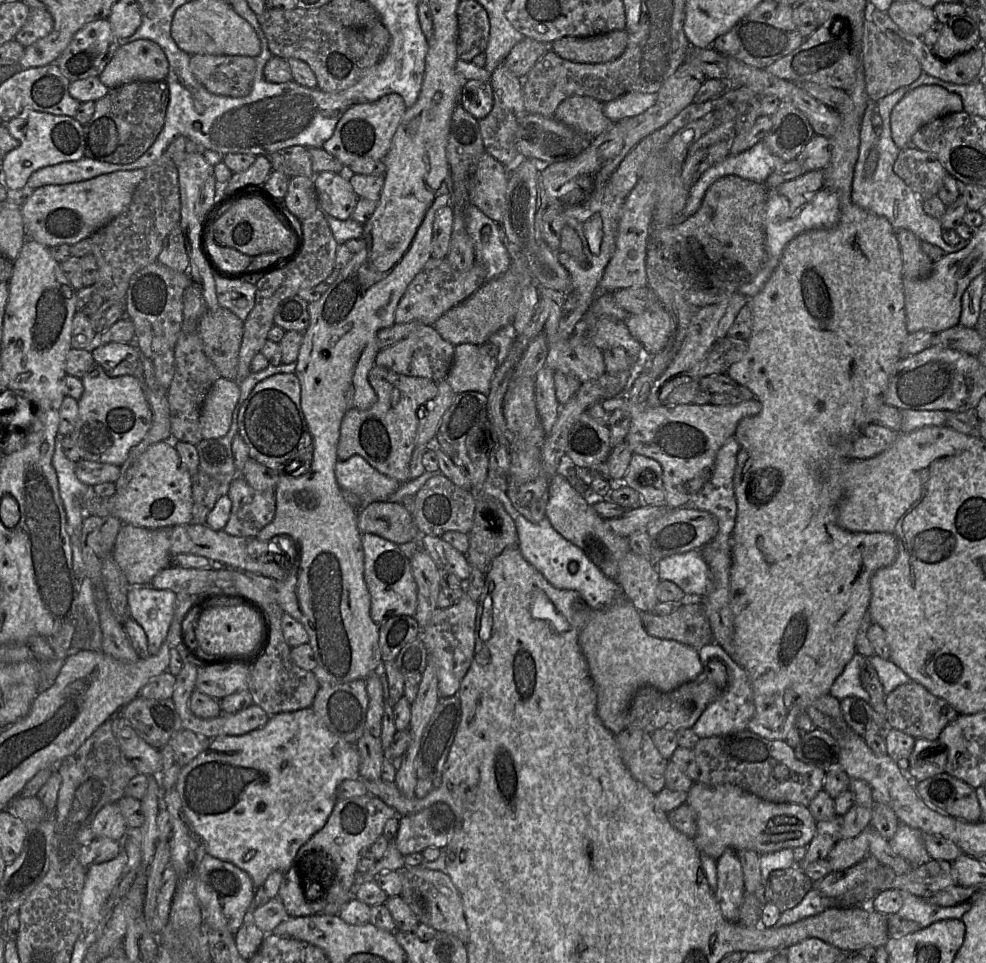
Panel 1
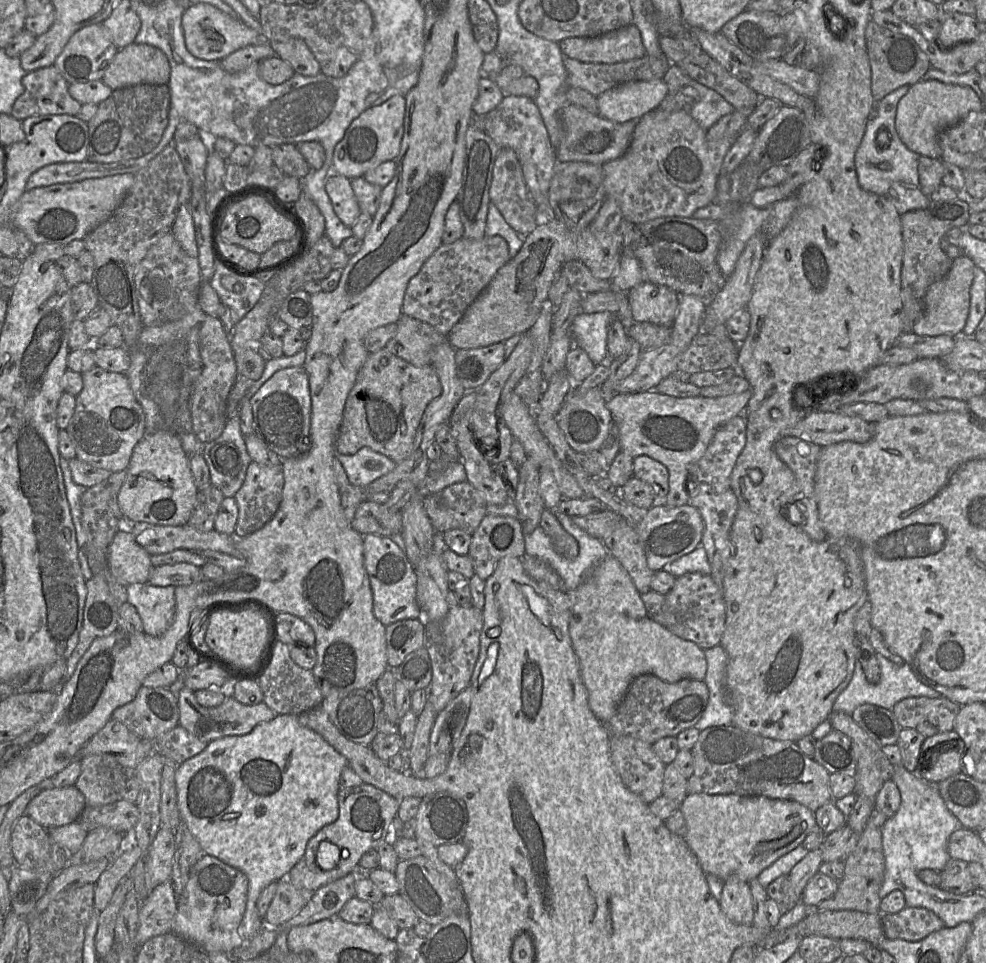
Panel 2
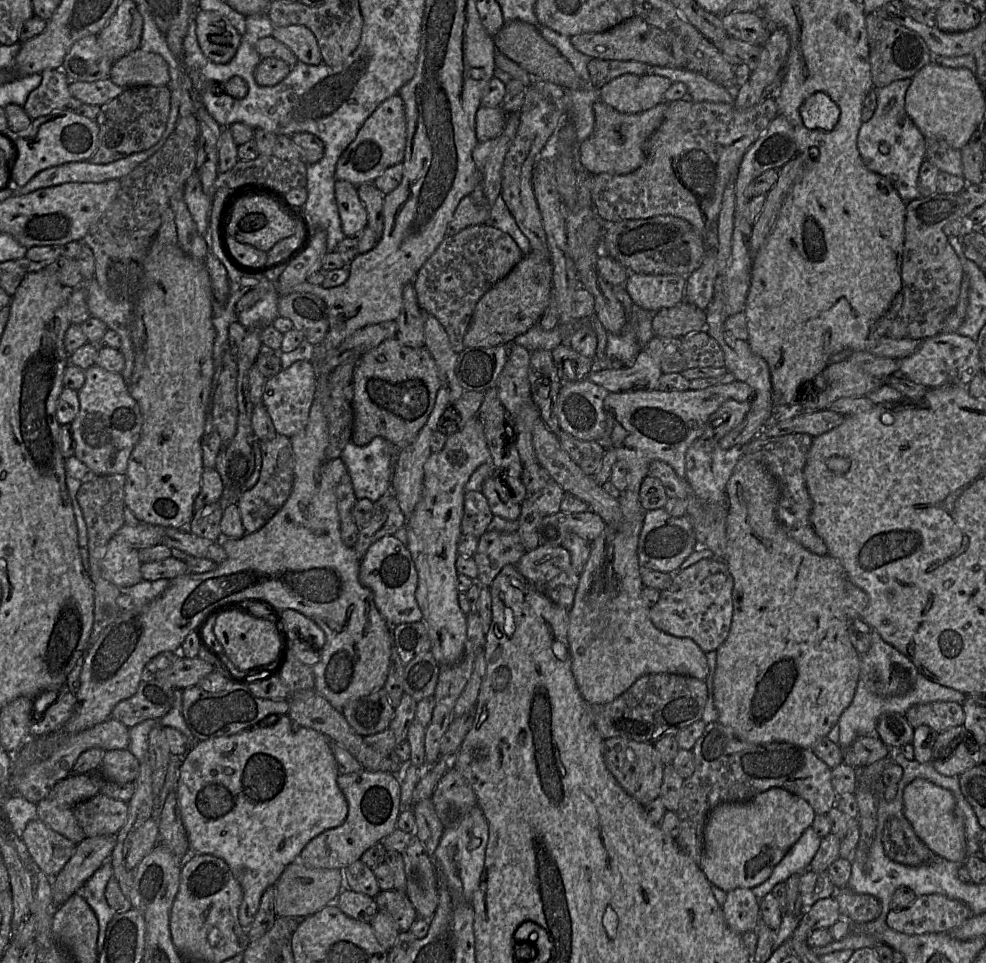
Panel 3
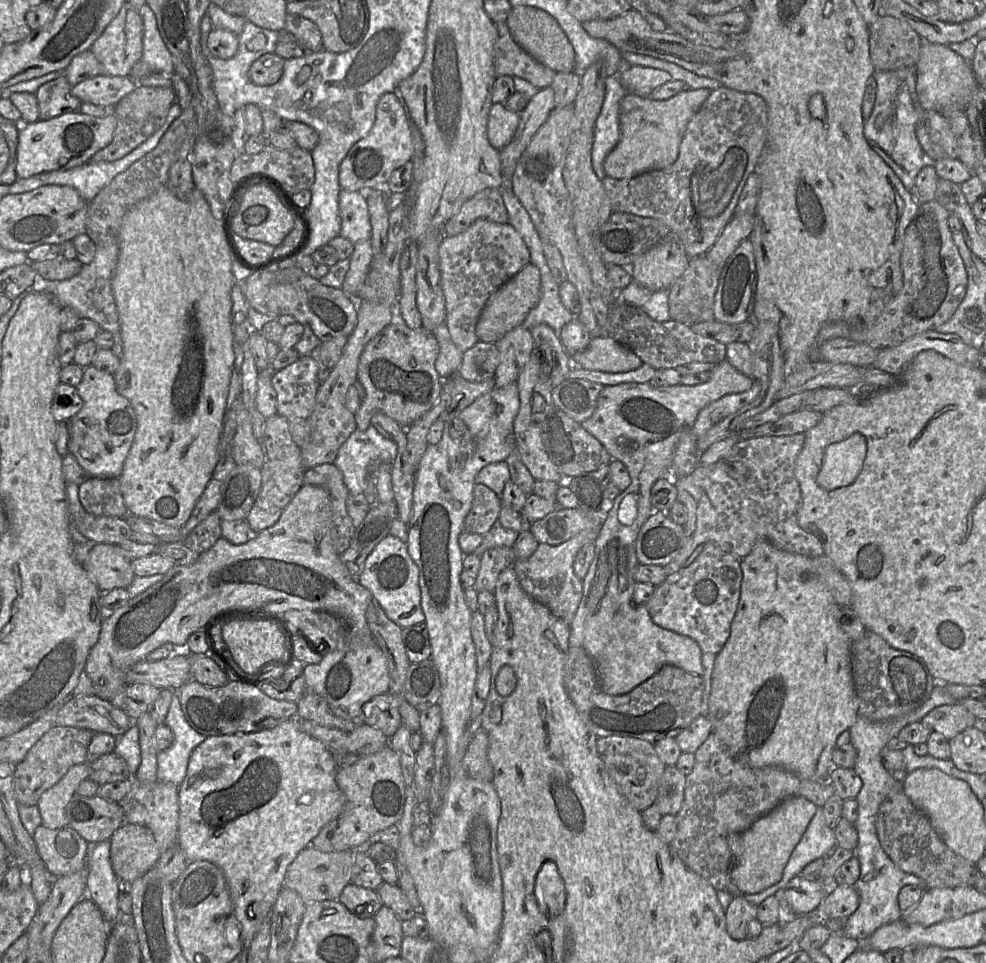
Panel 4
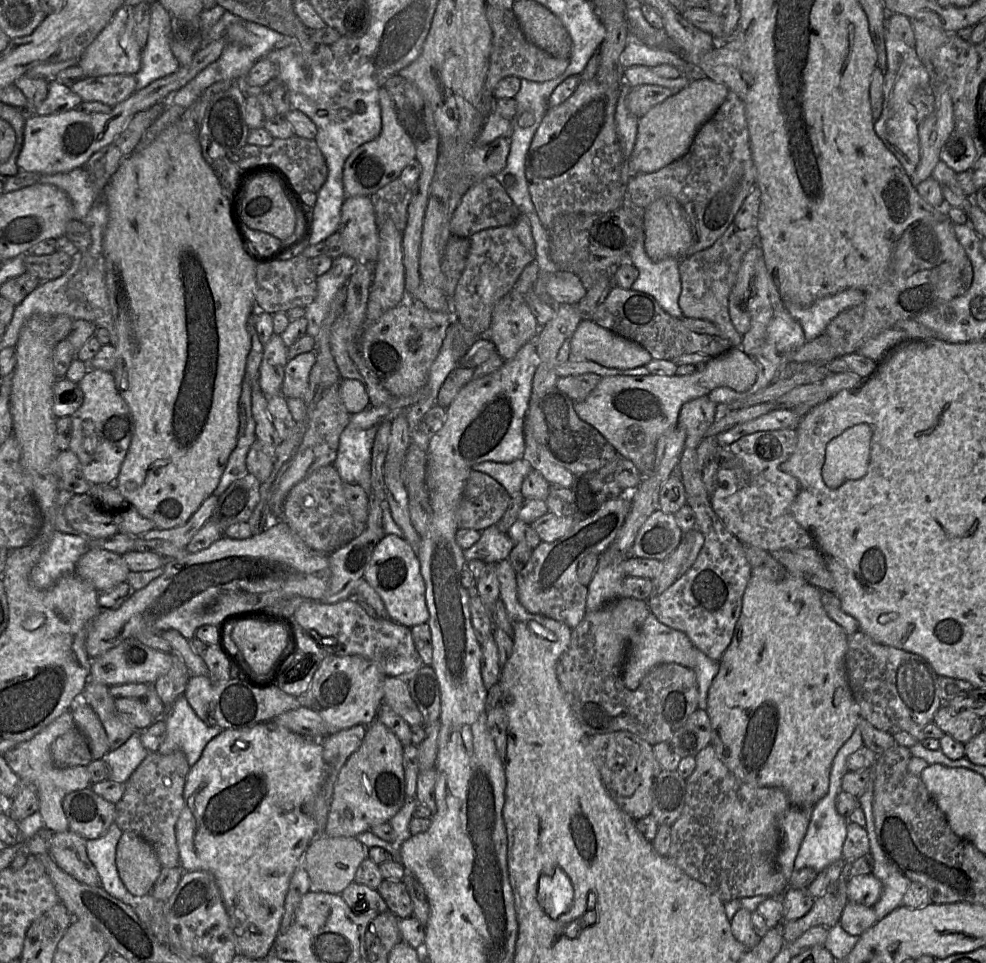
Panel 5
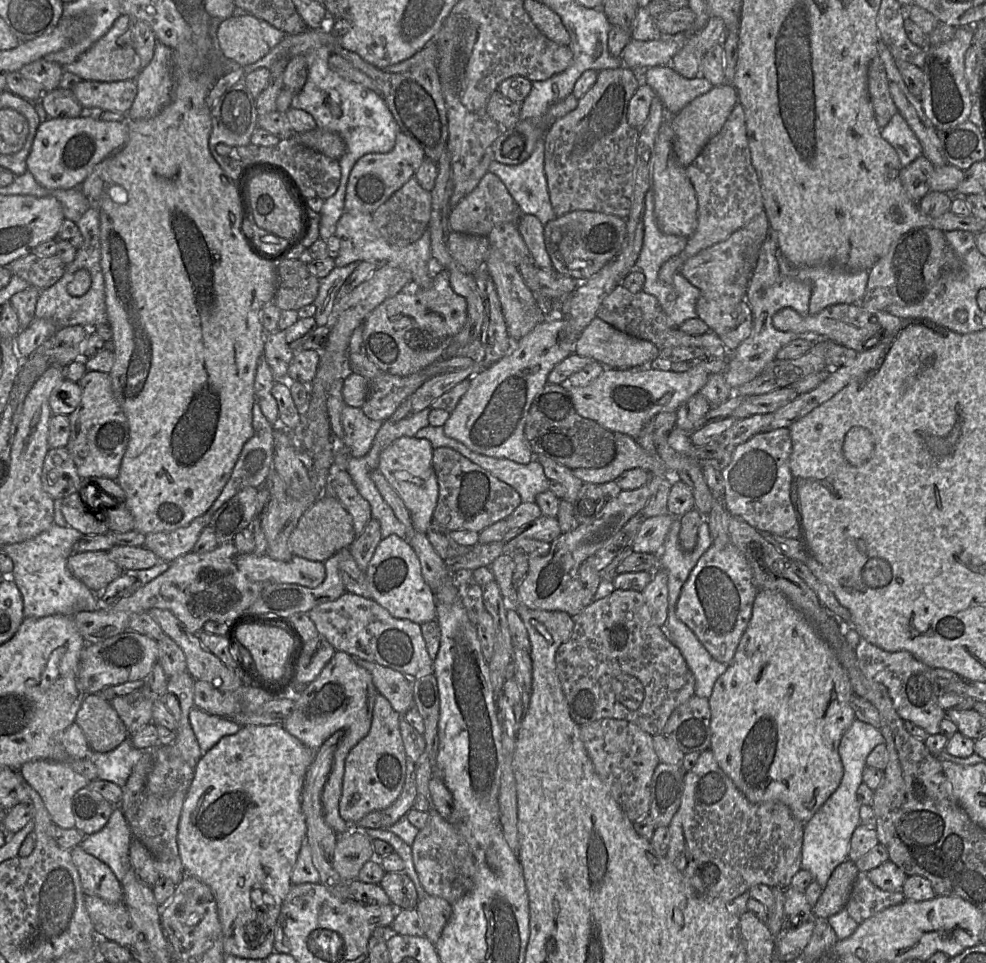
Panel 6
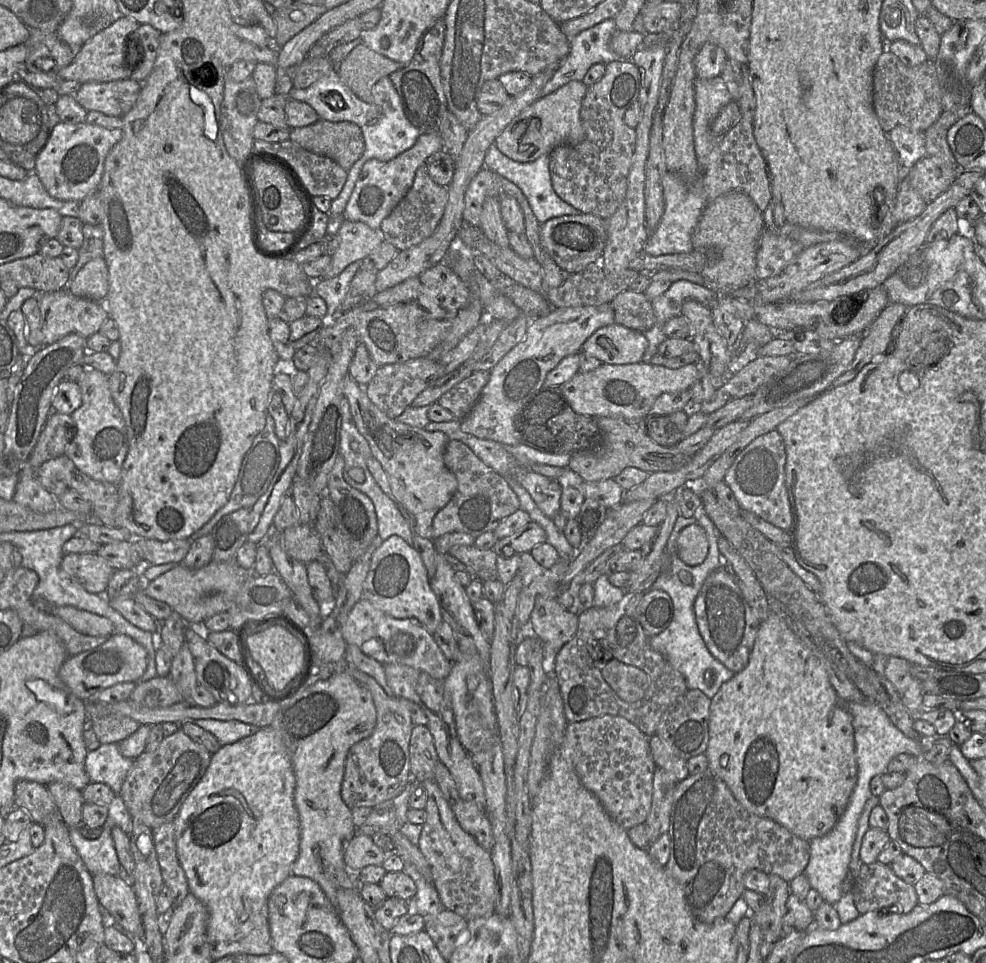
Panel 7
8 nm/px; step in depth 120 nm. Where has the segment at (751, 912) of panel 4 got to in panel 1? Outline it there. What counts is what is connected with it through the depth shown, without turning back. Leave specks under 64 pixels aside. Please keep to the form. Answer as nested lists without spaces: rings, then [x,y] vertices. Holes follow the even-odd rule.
[[[726,849],[716,860],[717,888],[714,892],[725,919],[738,922],[744,897],[743,872],[733,849]]]

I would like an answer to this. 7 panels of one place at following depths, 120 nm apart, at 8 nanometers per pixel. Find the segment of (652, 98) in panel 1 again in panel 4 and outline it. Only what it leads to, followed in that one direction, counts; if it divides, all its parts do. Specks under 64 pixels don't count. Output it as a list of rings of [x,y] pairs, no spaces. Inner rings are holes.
[[[625,66],[618,75],[618,79],[628,93],[639,97],[649,97],[656,88],[672,81],[672,76],[659,69]]]

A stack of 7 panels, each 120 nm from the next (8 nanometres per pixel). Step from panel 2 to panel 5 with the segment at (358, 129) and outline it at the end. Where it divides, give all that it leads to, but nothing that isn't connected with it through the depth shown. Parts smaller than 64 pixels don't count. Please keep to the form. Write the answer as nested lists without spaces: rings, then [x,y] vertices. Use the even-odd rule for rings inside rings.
[[[379,90],[382,129],[379,136],[355,149],[346,159],[343,168],[343,186],[347,196],[370,197],[390,182],[399,179],[403,169],[416,158],[415,146],[398,120],[390,95]]]

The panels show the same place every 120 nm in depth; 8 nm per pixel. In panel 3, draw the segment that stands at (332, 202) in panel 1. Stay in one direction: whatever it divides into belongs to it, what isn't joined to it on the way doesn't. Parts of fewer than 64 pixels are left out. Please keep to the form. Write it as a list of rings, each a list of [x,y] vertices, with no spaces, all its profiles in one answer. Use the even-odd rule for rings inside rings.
[[[336,180],[335,198],[341,219],[342,231],[347,237],[356,237],[368,225],[368,214],[357,186],[346,180]]]

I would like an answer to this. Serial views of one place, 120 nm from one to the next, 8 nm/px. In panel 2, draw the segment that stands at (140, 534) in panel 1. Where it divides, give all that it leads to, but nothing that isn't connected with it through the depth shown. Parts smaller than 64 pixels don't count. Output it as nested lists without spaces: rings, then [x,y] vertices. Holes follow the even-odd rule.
[[[124,525],[108,547],[107,561],[112,575],[124,586],[147,583],[153,568],[151,555],[136,542]]]

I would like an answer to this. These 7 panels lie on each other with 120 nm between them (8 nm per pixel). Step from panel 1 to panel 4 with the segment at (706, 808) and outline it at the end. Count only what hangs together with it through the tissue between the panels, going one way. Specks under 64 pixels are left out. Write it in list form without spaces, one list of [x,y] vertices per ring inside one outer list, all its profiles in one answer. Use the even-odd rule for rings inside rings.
[[[801,796],[782,800],[771,812],[757,819],[747,830],[728,836],[733,864],[731,880],[741,894],[755,894],[782,878],[784,868],[817,811],[817,806]]]

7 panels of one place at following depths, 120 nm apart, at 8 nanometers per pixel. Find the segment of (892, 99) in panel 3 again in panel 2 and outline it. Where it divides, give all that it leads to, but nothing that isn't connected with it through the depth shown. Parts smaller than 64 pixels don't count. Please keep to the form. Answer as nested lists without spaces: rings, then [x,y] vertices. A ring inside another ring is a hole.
[[[903,85],[878,102],[878,115],[869,119],[865,133],[855,153],[855,168],[860,187],[889,199],[899,215],[912,210],[925,209],[930,199],[920,188],[918,163],[921,155],[911,151],[900,139],[895,128],[897,105],[908,92],[909,85]]]

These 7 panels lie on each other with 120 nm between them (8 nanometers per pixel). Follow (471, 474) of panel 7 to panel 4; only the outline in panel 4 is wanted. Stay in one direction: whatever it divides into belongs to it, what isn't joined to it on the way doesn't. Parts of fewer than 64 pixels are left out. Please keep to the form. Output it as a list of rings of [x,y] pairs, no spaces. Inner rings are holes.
[[[475,483],[471,508],[464,520],[464,530],[485,534],[498,519],[501,504],[501,497],[492,489]]]

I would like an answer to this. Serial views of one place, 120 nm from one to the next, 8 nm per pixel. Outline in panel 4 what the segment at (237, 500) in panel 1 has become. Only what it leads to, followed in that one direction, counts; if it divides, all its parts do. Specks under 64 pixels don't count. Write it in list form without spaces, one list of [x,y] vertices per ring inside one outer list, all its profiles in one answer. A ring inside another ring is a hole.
[[[276,413],[266,419],[262,445],[266,450],[266,459],[272,463],[272,477],[262,485],[246,518],[252,533],[259,533],[278,521],[284,508],[303,485],[305,471],[301,463],[300,448],[292,439],[289,421],[285,417]]]

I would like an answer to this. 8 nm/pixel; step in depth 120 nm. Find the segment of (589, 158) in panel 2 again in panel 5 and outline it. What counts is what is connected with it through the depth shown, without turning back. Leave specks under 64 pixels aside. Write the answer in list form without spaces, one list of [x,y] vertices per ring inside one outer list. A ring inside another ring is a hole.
[[[707,77],[692,80],[684,89],[640,117],[634,148],[627,160],[630,175],[655,172],[683,157],[690,149],[698,129],[714,115],[728,92],[726,85]]]

